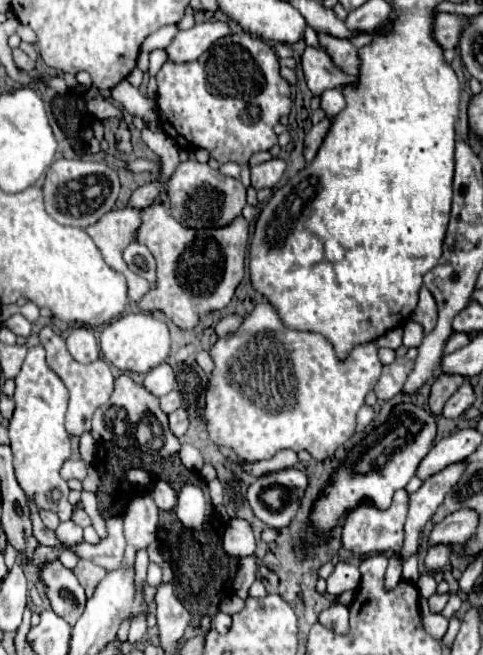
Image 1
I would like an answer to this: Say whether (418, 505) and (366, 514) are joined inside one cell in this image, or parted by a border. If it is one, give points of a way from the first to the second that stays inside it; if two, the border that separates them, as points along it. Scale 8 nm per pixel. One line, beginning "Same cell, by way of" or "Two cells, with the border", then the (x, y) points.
Two cells, with the border (397, 553), (401, 550), (402, 544), (404, 543), (404, 524), (408, 513), (409, 494)

